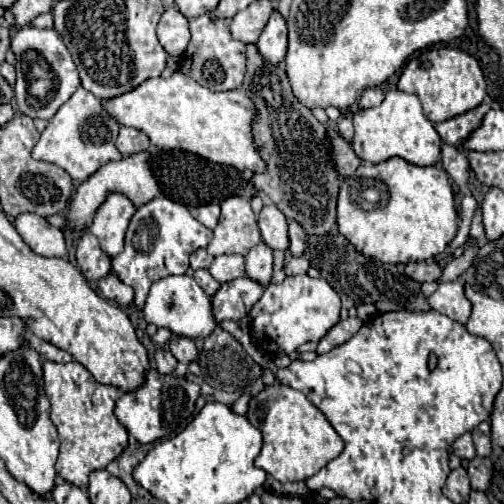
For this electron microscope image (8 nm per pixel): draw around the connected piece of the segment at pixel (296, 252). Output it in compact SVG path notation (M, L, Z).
M289 221L289 251L293 257L301 257L307 247L307 235L297 221Z

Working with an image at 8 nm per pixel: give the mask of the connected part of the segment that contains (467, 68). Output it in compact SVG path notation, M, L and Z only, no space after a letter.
M451 47L429 49L417 57L411 57L399 77L397 87L405 93L415 93L421 99L423 113L431 123L441 123L467 113L475 109L487 95L487 83L479 63L469 53Z

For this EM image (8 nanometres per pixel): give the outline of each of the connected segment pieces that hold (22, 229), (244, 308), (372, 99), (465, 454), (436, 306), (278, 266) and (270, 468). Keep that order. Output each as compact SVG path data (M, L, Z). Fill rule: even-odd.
M25 213L25 215L17 215L13 225L23 237L23 241L35 253L43 257L65 257L67 255L63 231L59 227L49 225L47 219L33 215L33 213Z
M247 277L223 283L221 289L211 299L215 321L221 323L225 319L231 321L243 319L251 311L251 307L259 301L261 295L263 295L263 285Z
M369 87L363 91L361 99L359 99L359 109L369 109L369 107L377 107L383 101L384 92L379 87Z
M471 433L461 435L461 437L453 443L453 453L455 453L459 459L467 459L467 461L471 461L471 459L475 457L475 447L473 447L473 441L471 441Z
M461 281L441 283L439 289L429 297L429 305L433 311L443 313L459 323L467 323L471 313L471 301L465 297Z
M273 249L273 257L275 257L275 265L273 265L273 283L281 283L285 279L285 271L283 271L283 251Z
M277 383L257 393L249 403L247 419L263 433L263 447L255 465L281 483L305 481L343 451L343 439L325 415L301 391L287 385Z

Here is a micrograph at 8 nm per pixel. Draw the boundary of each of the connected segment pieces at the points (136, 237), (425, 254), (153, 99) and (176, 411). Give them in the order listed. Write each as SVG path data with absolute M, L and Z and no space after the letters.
M157 197L141 207L137 207L135 215L129 221L129 229L127 229L127 237L125 237L125 249L113 257L113 273L127 285L131 285L135 289L135 305L137 309L141 309L145 305L145 297L149 287L157 281L163 279L167 275L183 275L189 267L189 255L199 249L199 247L207 247L209 241L213 237L213 231L207 229L205 225L201 225L195 217L191 217L189 209L181 203L175 203L167 197Z
M393 157L381 163L363 163L351 177L343 179L337 199L337 225L339 233L349 239L349 243L353 243L361 255L381 263L397 265L409 261L425 261L443 253L457 233L459 213L451 183L441 167L419 167L407 163L401 157Z
M175 71L169 79L147 79L141 87L117 95L117 99L103 101L103 107L119 125L143 131L159 149L189 151L219 165L233 165L239 171L265 171L265 163L259 151L255 151L251 135L255 105L243 89L213 93L189 75Z
M149 369L141 387L119 397L115 415L129 435L133 435L139 443L153 443L157 439L181 433L191 423L197 397L199 385L175 375L161 375L157 369Z

